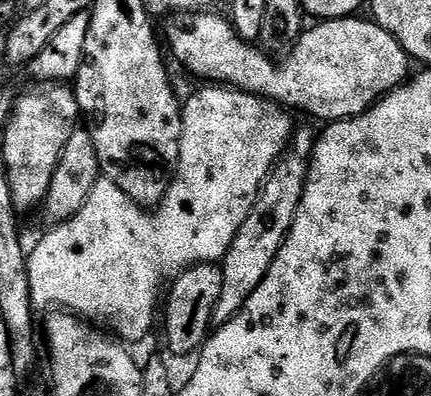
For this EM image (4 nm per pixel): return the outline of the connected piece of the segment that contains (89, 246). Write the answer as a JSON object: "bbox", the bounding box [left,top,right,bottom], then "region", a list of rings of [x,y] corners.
{"bbox":[27,86,294,344],"region":[[[231,86],[200,87],[204,88],[183,101],[176,177],[166,198],[154,211],[135,204],[112,180],[101,178],[94,190],[90,190],[86,206],[82,206],[72,220],[49,227],[49,232],[33,248],[31,245],[27,258],[33,309],[67,310],[84,318],[97,316],[113,328],[111,331],[121,341],[136,344],[151,334],[155,324],[157,327],[162,293],[169,282],[196,264],[223,261],[230,242],[234,242],[234,234],[238,234],[242,222],[246,222],[265,178],[284,155],[294,123],[281,105],[263,96],[251,96]]]}

